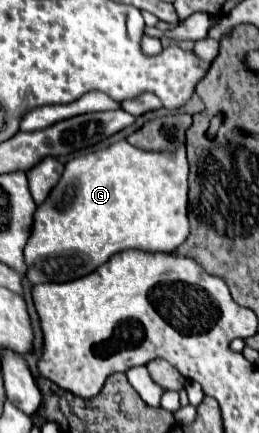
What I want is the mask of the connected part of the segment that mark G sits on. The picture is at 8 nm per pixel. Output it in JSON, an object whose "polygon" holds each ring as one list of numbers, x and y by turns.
{"polygon":[[120,140,100,152,92,152,80,158,72,158,70,162,66,162,66,170,60,178,60,182,52,188,52,192,48,194,48,198,36,208,34,212,34,226,32,226,32,234,30,240,24,248,24,260,26,260,26,278,32,286,42,284,42,282,68,282,68,280,76,280,82,278,90,272,94,272,100,264,104,264,112,254,122,252,122,250,144,250,144,252,172,252,176,246,180,246,186,240,186,234,190,232,188,226,188,218,186,218,186,194,188,194,188,160,186,160,186,150,176,150,174,154,158,154,158,152,146,152,140,150,132,144,128,144,126,140]]}

